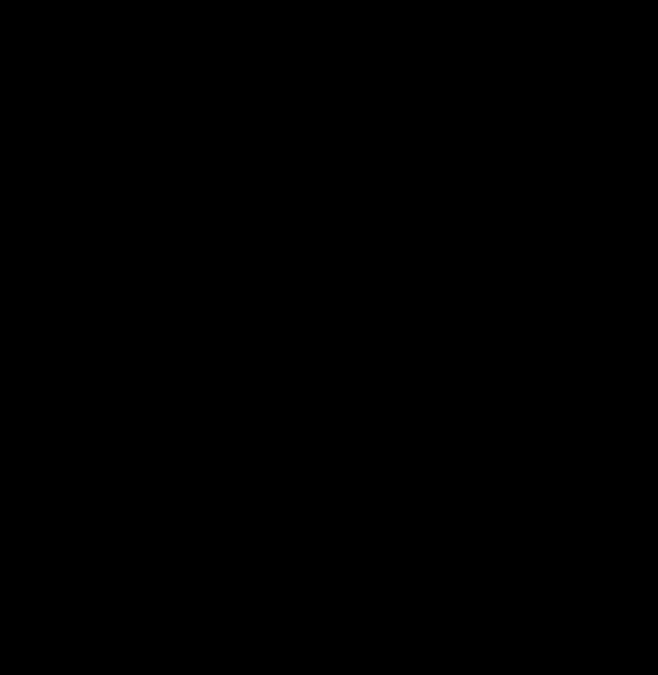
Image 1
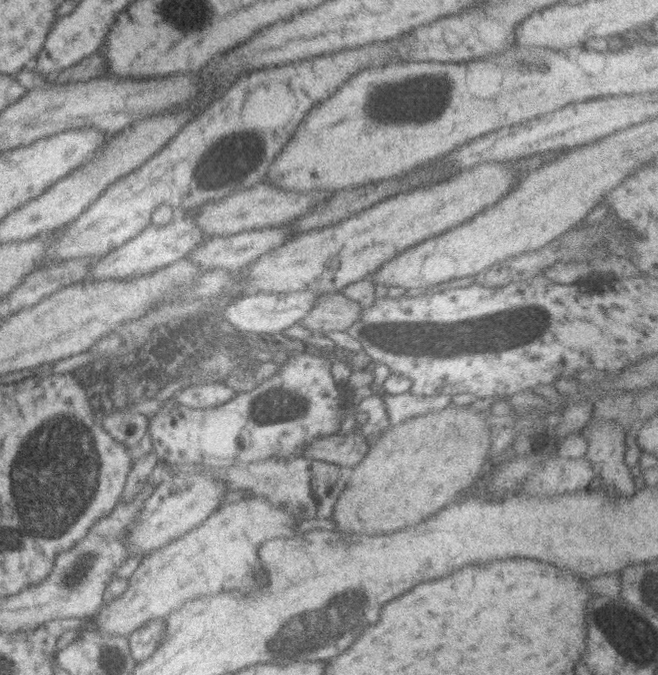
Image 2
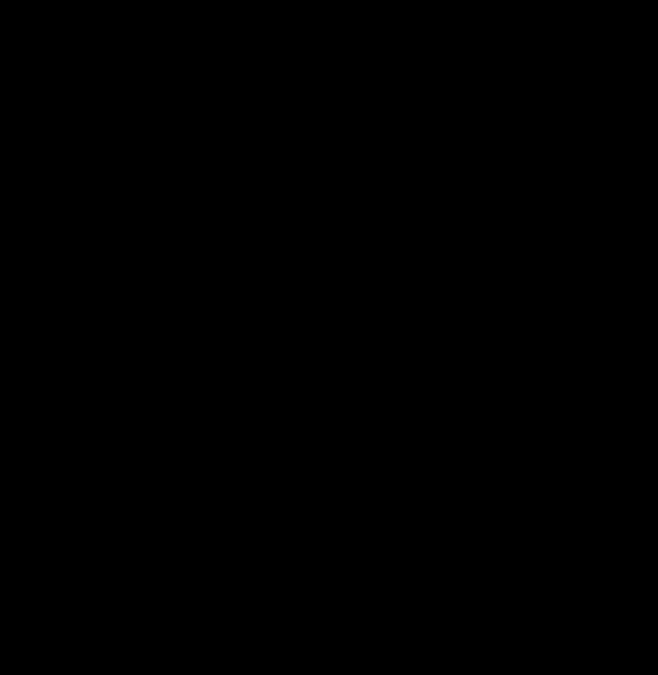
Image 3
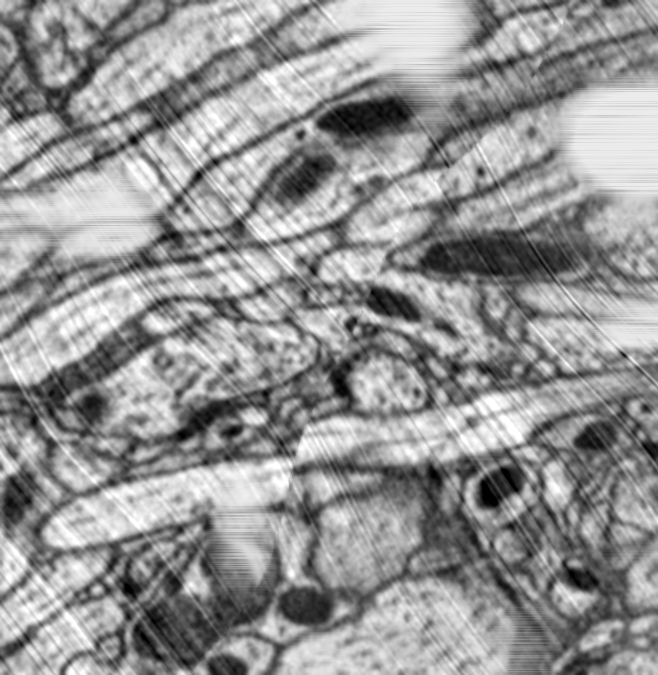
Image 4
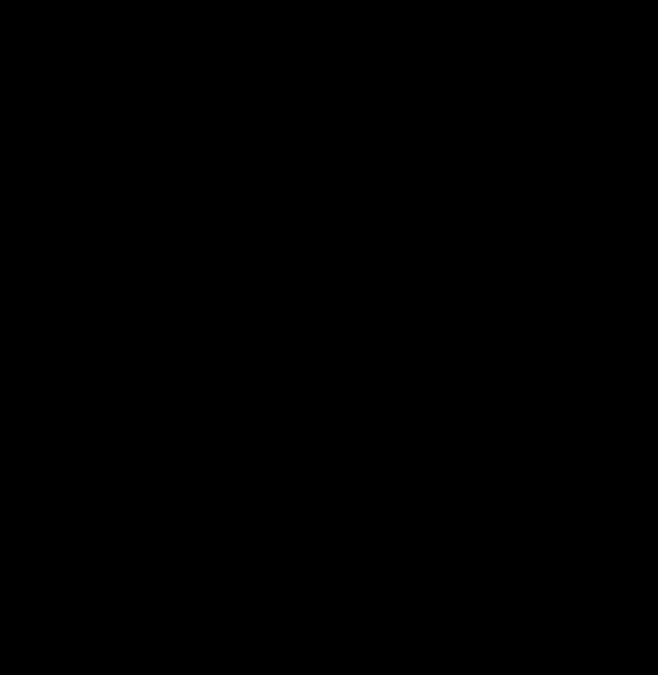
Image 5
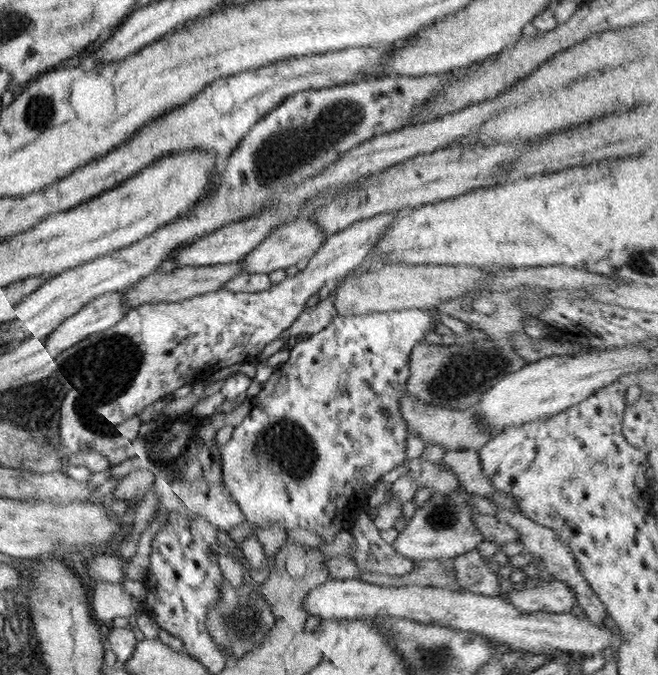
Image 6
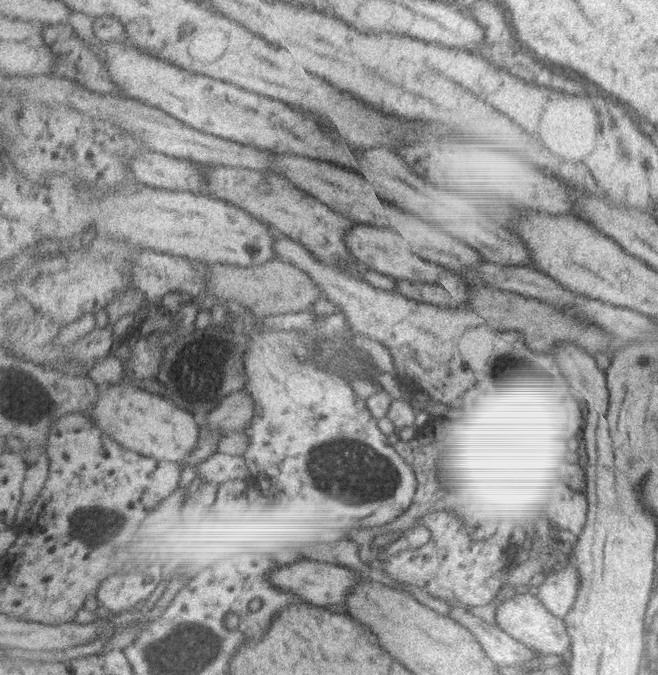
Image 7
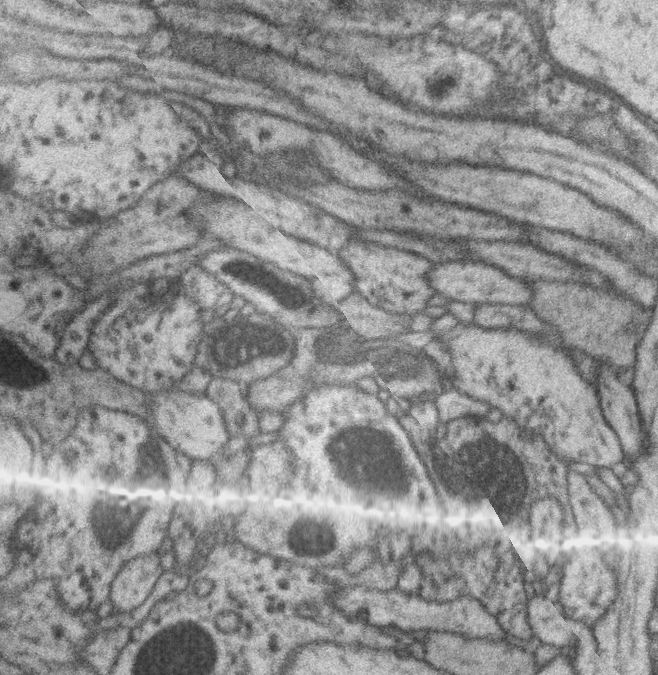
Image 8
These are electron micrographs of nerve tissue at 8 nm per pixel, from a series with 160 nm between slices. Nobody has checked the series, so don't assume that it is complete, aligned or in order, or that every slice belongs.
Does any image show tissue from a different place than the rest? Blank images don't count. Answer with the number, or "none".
none

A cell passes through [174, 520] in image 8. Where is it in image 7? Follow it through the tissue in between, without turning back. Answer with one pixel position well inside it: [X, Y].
[230, 503]

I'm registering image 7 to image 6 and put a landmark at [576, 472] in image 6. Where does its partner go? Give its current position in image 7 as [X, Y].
[88, 501]

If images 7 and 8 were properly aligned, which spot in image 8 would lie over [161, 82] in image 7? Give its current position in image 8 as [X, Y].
[185, 107]

